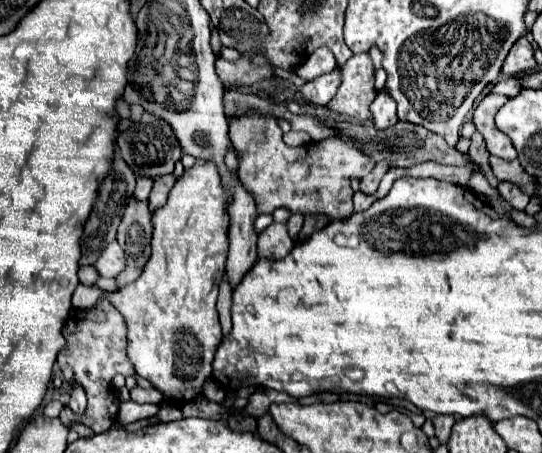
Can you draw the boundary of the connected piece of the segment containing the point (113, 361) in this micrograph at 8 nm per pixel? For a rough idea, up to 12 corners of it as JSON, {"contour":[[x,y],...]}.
{"contour":[[99,298],[71,310],[57,356],[85,386],[87,408],[59,420],[113,428],[115,374],[135,374],[121,312]]}

